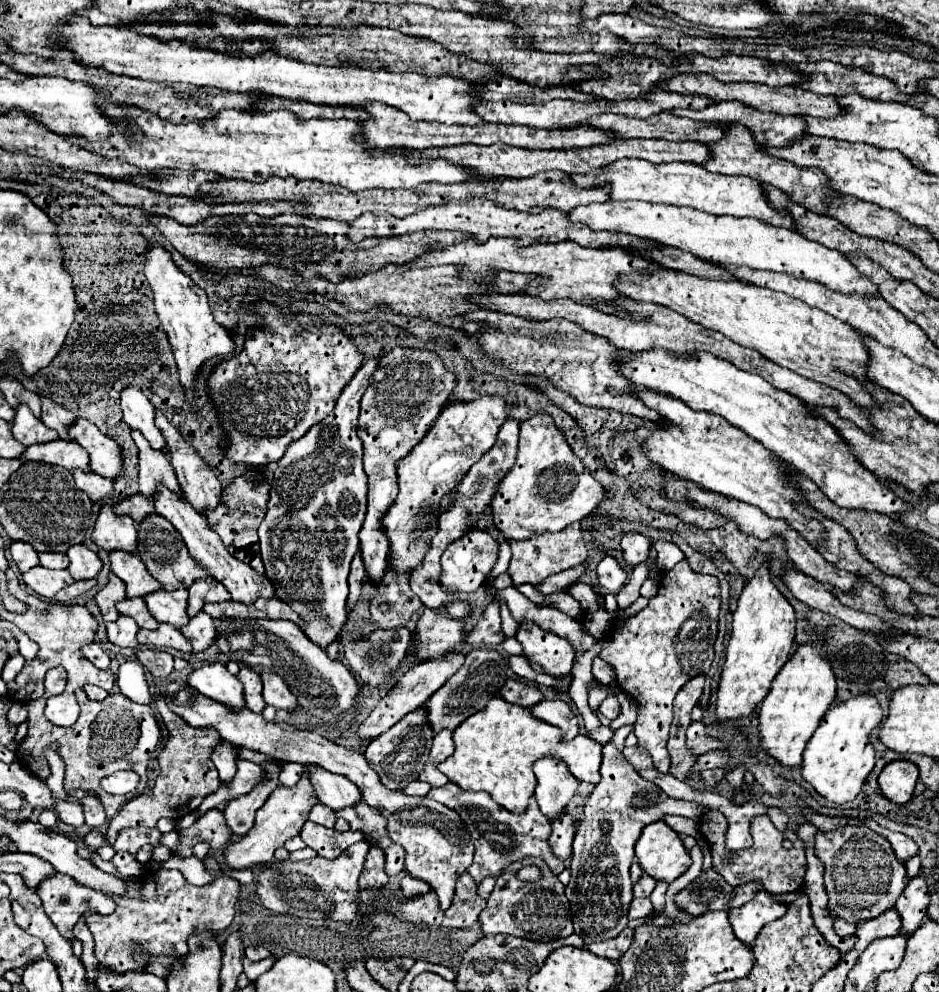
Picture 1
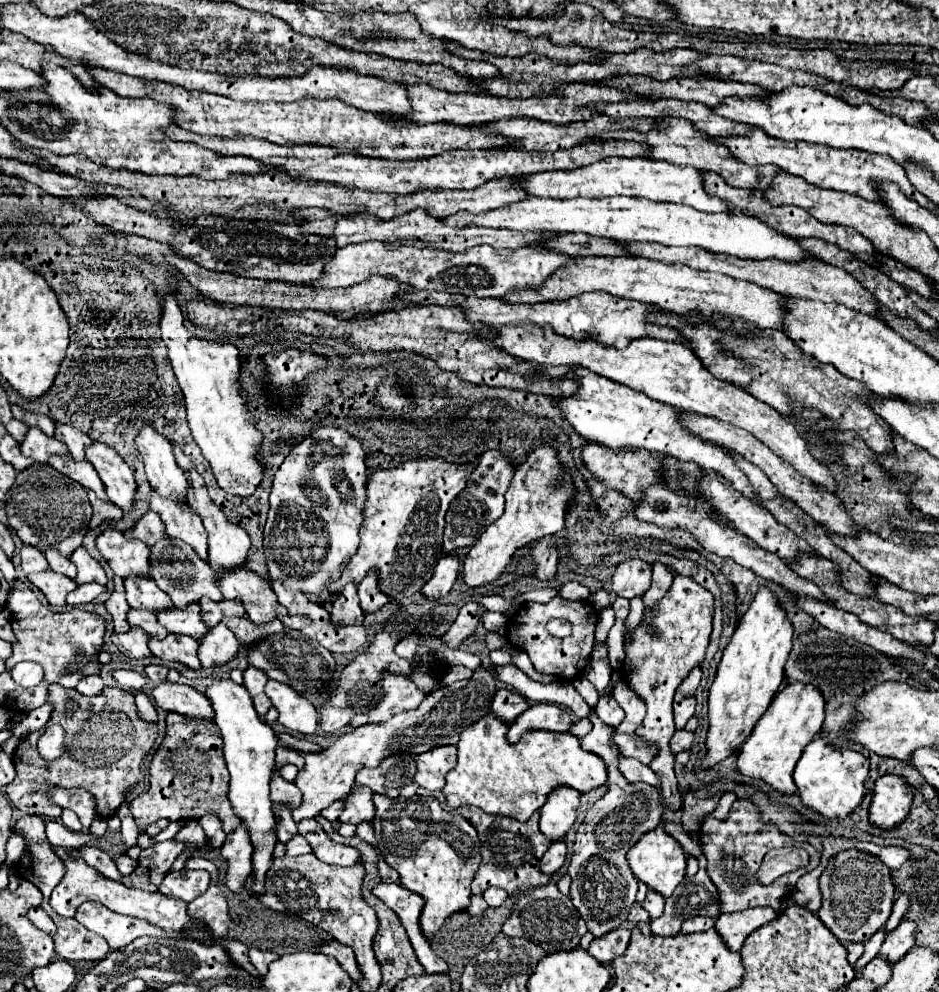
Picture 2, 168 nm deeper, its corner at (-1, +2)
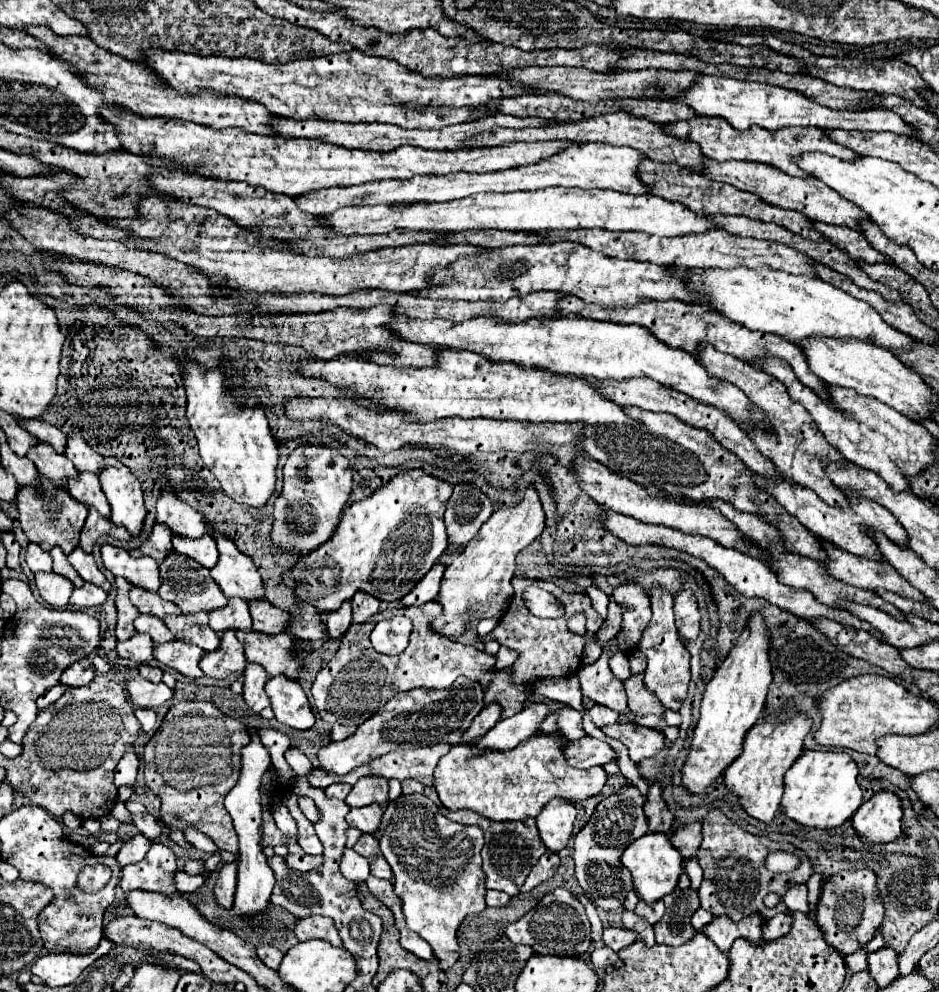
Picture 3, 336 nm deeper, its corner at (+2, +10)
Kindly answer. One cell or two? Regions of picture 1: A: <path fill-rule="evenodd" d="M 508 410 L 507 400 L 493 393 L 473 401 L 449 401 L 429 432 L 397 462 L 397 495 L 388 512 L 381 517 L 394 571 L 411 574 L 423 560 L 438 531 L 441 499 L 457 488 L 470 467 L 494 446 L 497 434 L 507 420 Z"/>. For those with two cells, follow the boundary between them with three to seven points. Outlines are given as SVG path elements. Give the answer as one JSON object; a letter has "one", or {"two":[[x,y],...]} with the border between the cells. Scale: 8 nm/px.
{"A":"one"}

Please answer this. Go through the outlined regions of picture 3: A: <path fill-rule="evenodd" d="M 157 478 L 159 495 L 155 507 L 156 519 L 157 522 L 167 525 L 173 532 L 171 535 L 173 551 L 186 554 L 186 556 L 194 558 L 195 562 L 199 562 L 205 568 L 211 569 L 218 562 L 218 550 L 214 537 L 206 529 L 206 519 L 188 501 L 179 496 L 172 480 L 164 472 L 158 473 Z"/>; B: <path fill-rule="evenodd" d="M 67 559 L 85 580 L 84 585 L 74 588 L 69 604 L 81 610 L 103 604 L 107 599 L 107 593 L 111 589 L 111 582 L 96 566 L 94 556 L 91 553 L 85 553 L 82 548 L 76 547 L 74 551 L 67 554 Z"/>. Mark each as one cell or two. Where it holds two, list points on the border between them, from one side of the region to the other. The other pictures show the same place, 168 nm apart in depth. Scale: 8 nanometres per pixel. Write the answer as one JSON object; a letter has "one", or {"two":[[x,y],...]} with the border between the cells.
{"A":{"two":[[206,531],[198,537],[173,533]]},"B":{"two":[[84,581],[90,581],[99,585],[107,592]]}}

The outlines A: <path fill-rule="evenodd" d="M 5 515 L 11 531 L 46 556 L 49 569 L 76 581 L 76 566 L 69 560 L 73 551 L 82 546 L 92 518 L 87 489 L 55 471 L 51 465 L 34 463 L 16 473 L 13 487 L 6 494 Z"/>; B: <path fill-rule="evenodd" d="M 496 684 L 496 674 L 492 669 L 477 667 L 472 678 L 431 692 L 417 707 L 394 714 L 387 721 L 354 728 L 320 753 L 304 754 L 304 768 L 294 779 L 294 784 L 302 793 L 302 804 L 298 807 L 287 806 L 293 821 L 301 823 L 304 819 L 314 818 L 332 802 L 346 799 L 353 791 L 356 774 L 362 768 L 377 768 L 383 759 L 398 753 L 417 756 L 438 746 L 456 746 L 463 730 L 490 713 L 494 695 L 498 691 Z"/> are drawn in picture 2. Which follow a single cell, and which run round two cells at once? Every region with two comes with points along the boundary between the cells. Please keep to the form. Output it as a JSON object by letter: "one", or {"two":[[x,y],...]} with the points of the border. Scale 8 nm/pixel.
{"A":{"two":[[44,553],[49,548],[55,548],[61,554],[68,557]]},"B":"one"}

